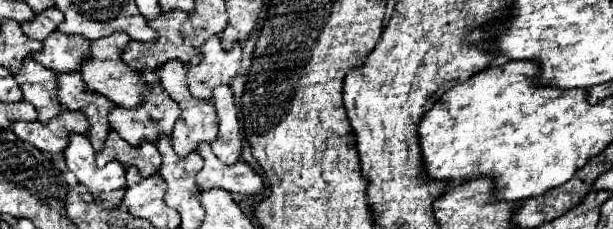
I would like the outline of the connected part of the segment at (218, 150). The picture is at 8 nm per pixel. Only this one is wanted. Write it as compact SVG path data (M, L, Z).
M229 86L215 88L213 104L219 116L219 140L215 140L211 148L223 164L235 164L237 160L241 160L243 136L241 136L239 112L233 100L233 90Z

